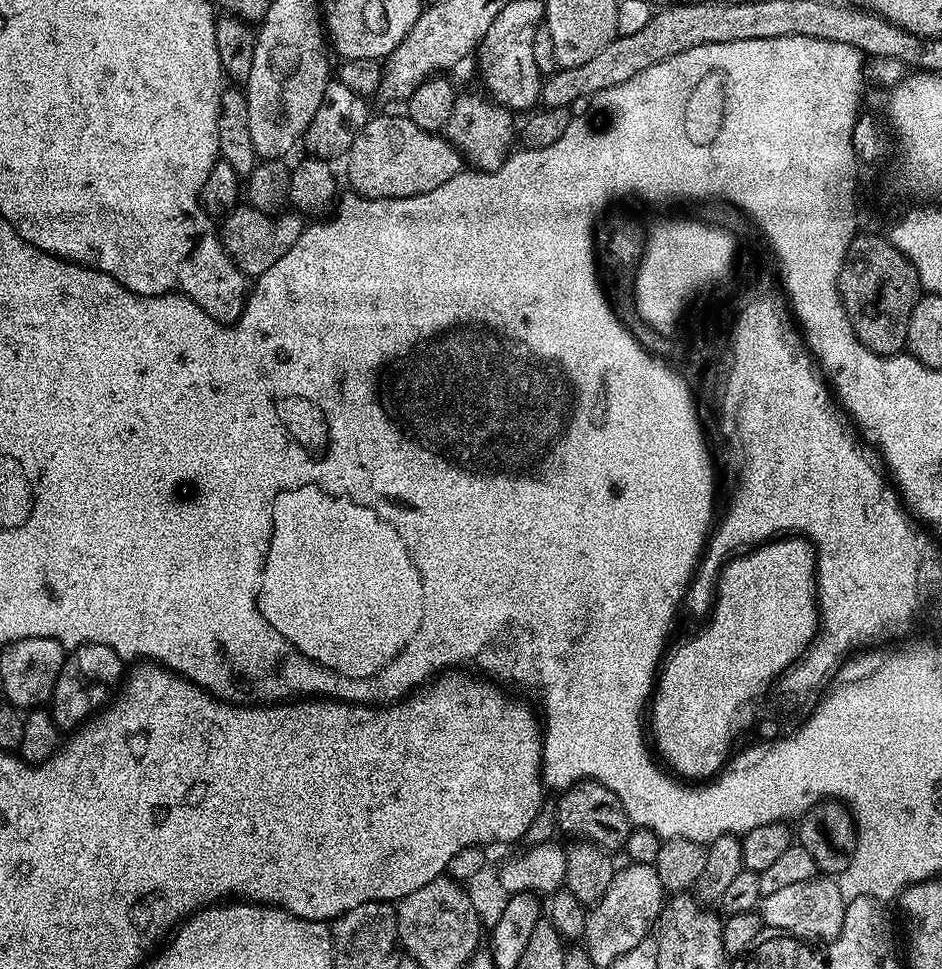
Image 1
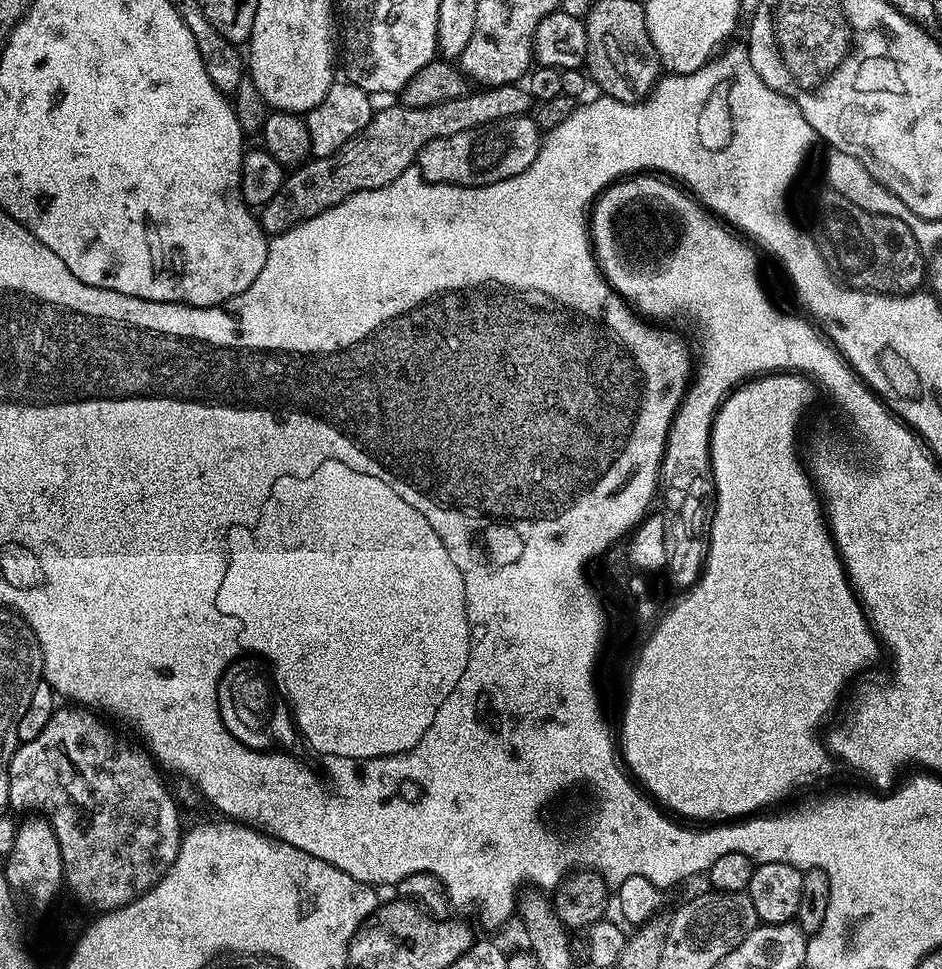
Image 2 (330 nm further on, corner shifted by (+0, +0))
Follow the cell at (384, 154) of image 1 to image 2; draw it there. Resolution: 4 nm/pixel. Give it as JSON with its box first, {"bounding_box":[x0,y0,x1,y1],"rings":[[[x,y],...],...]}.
{"bounding_box":[418,114,541,188],"rings":[[[525,114],[495,120],[474,130],[462,130],[462,134],[450,134],[450,138],[432,140],[422,146],[418,167],[429,184],[461,184],[467,188],[498,184],[514,178],[514,174],[522,174],[534,162],[541,143],[540,125]]]}

